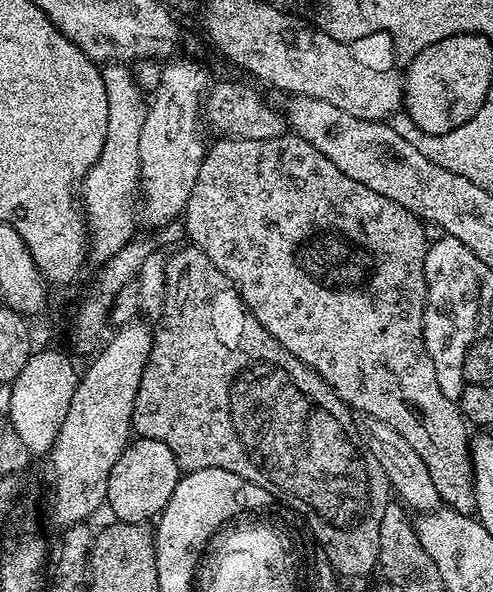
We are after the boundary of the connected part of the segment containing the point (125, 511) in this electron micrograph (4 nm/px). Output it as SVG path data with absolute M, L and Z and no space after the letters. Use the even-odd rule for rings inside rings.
M145 437L133 440L114 463L114 471L110 471L107 508L112 508L111 516L117 521L139 525L151 522L159 518L166 503L170 503L170 495L174 495L174 487L181 476L182 470L174 459L174 451L170 451L166 443Z

